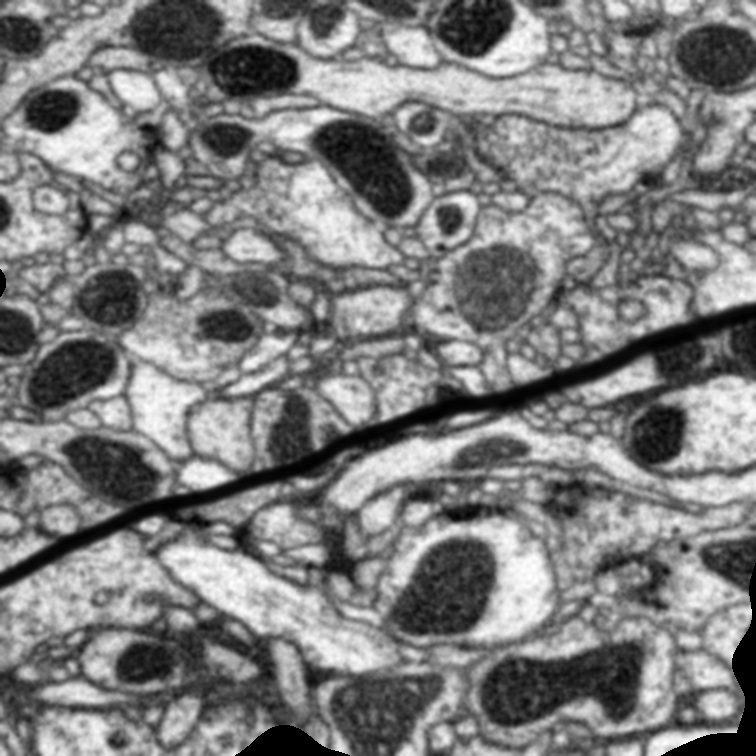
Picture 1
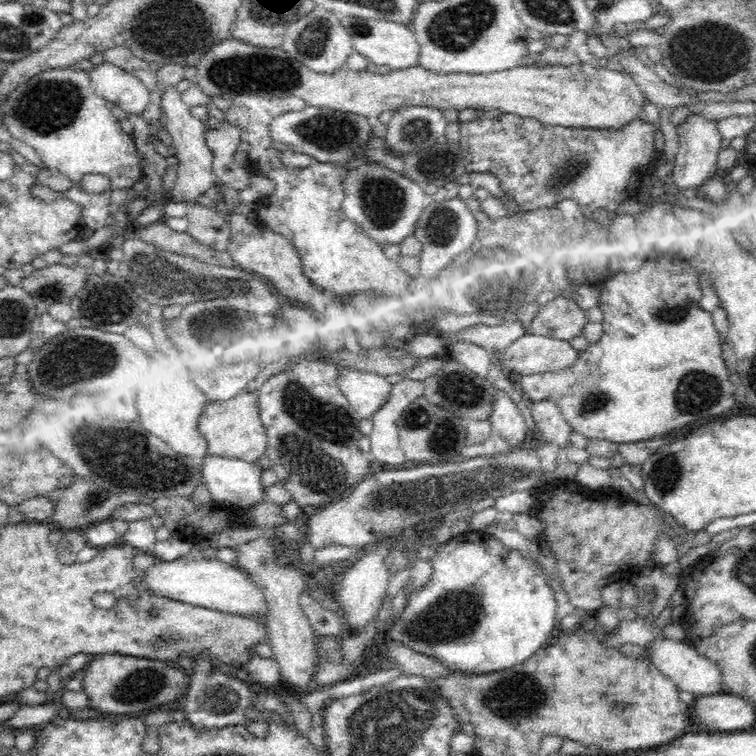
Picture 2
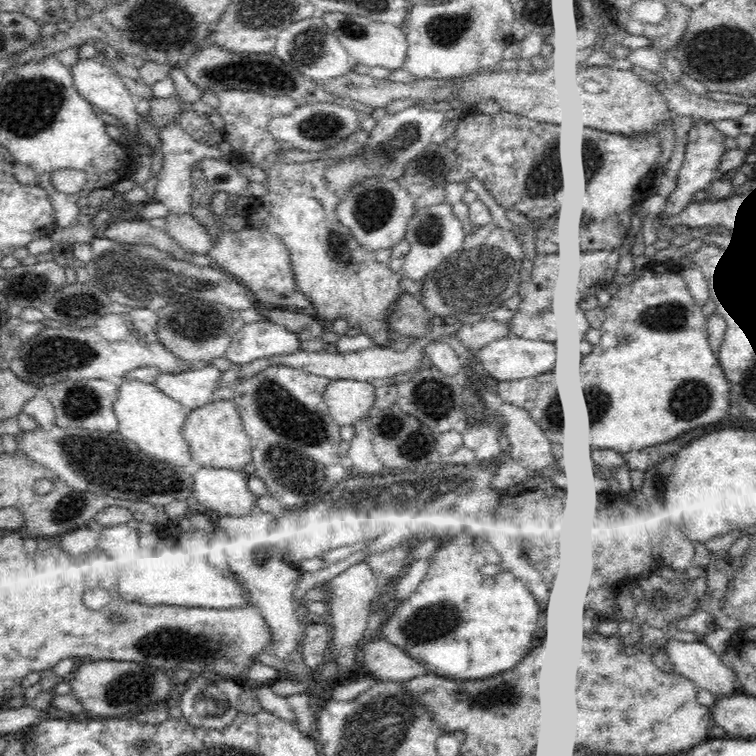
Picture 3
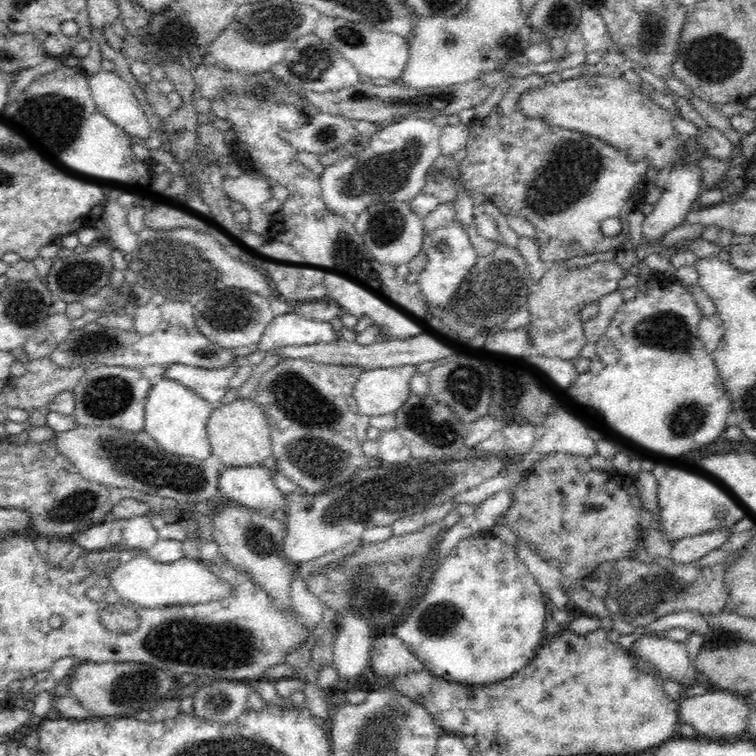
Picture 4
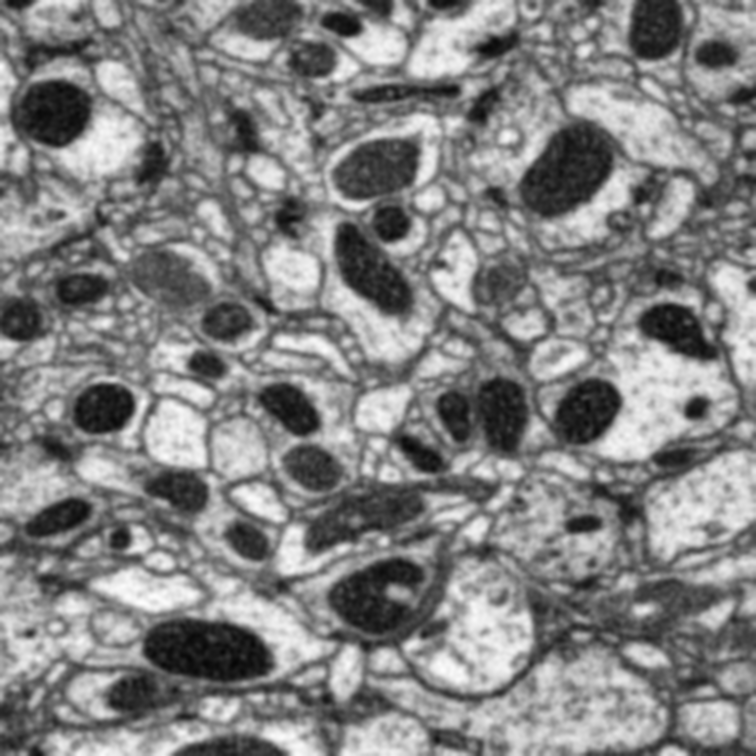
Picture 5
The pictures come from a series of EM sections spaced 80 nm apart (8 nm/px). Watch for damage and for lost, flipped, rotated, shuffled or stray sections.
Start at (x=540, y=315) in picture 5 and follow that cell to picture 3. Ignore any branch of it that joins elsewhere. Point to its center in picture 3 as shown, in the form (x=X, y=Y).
(x=476, y=337)

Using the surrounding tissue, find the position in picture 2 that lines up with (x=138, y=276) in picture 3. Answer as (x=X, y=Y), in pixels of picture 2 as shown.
(x=165, y=279)

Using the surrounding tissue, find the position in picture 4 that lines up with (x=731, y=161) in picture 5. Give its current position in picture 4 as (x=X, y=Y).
(x=728, y=167)

